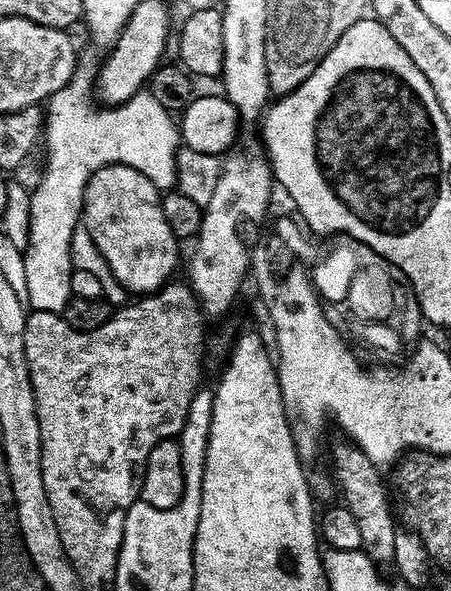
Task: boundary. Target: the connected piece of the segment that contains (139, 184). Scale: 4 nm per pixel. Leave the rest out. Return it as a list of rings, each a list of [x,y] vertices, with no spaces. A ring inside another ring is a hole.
[[[108,165],[95,171],[95,175],[91,175],[85,188],[83,226],[90,233],[99,255],[108,263],[111,275],[129,295],[152,295],[158,289],[165,288],[172,278],[169,276],[177,267],[179,239],[171,231],[171,223],[167,223],[167,215],[163,215],[162,194],[157,193],[151,178],[149,173],[141,173],[129,165]]]

